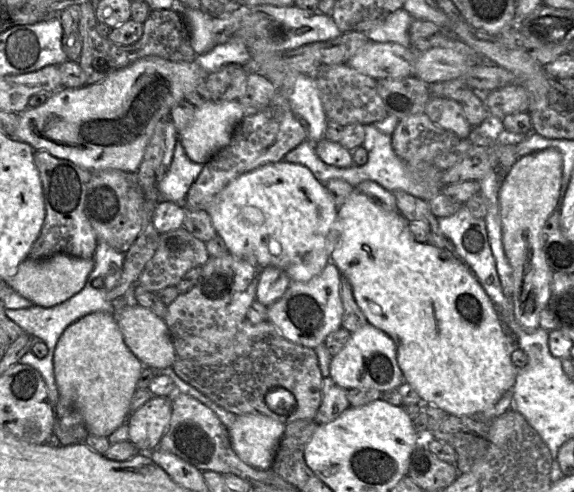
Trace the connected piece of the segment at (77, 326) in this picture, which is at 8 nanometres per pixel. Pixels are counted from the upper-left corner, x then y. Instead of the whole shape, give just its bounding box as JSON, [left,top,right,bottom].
[54,313,142,437]

